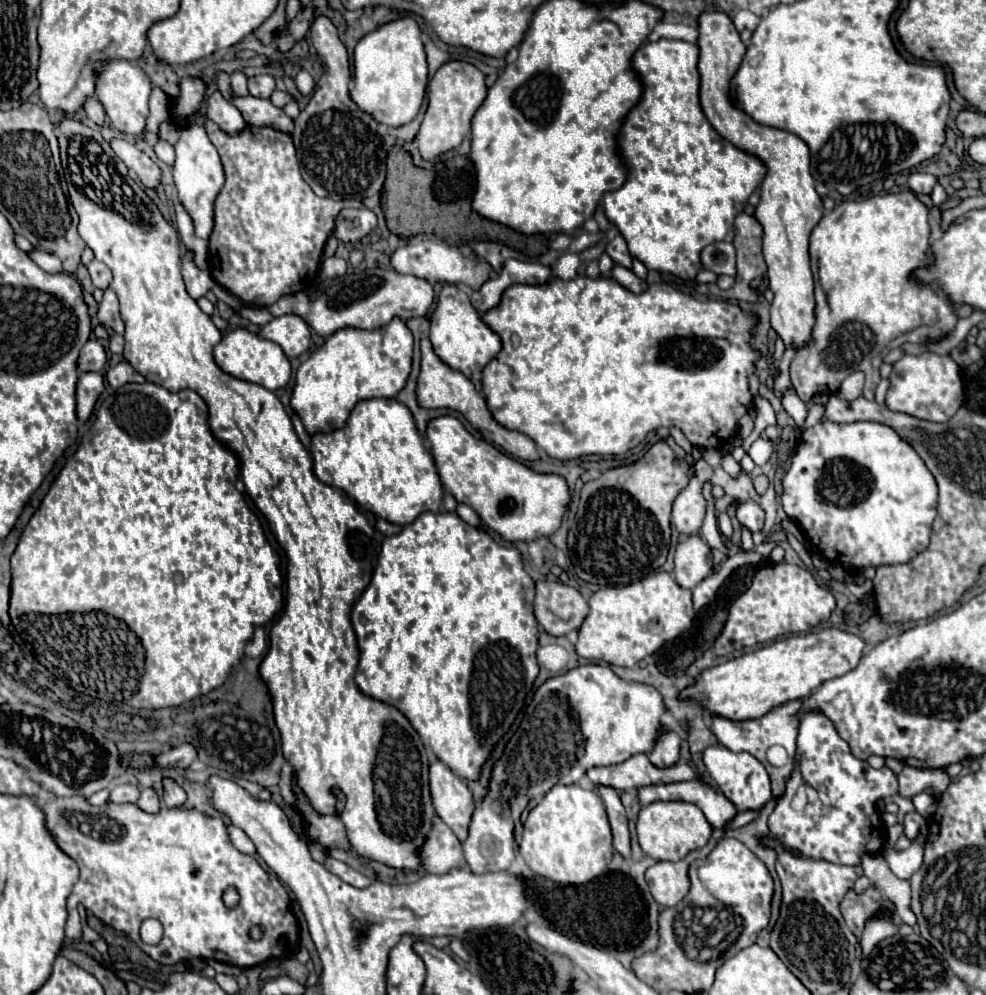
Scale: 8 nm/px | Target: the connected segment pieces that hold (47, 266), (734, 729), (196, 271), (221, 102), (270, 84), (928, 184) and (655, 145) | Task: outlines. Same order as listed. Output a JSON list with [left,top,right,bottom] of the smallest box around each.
[[27,250,63,274],[711,700,803,798],[181,250,215,300],[205,90,247,134],[249,74,275,98],[909,174,937,194],[603,40,767,280]]

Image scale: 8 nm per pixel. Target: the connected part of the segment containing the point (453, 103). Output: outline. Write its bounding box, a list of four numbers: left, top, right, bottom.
[419,60,487,160]

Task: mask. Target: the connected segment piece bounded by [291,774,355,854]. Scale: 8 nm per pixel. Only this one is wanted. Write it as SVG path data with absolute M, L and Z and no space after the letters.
M295 774L291 778L291 782L293 782L293 792L297 796L295 808L307 820L307 836L309 836L309 840L319 842L325 850L339 848L339 850L355 854L355 850L351 848L351 842L347 840L343 822L341 822L341 810L343 810L343 804L345 804L345 796L337 788L333 788L333 794L337 798L337 810L333 814L319 814L319 812L315 812L315 808L311 808L311 802L307 800L305 792L297 786L297 776Z

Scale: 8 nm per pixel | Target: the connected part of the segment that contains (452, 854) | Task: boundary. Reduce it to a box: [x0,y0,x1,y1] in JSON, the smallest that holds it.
[419,816,467,874]

